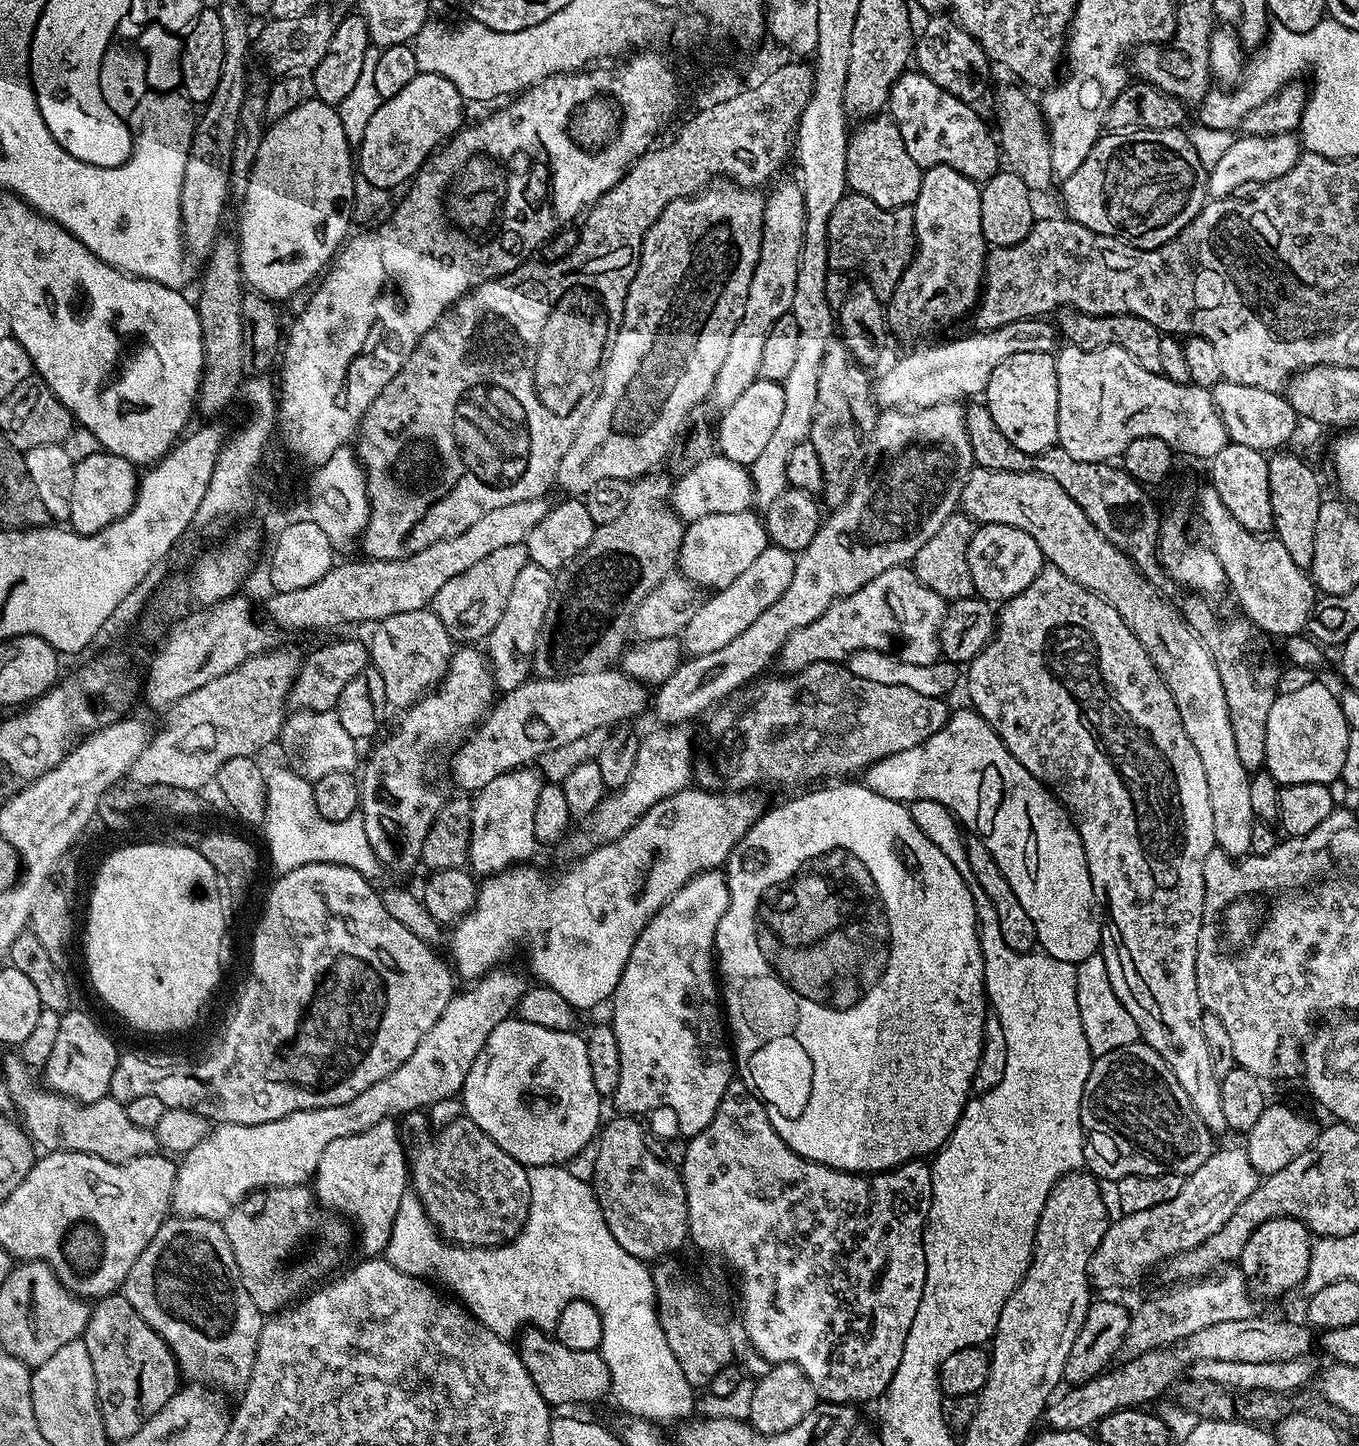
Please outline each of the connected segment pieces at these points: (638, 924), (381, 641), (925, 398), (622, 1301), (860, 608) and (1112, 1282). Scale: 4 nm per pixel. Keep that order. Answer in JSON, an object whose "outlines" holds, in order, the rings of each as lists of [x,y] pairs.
{"outlines":[[[[689,786],[683,788],[678,794],[666,798],[654,806],[650,806],[650,810],[646,814],[642,814],[642,818],[638,818],[635,826],[630,830],[626,830],[626,834],[622,834],[620,841],[611,840],[608,844],[602,844],[599,848],[585,852],[583,856],[579,857],[575,862],[572,862],[576,864],[570,865],[565,872],[558,873],[553,880],[547,880],[536,868],[528,868],[532,866],[513,866],[505,872],[498,872],[494,876],[487,877],[479,885],[475,906],[460,920],[457,920],[451,929],[451,932],[453,932],[452,956],[450,955],[450,960],[454,965],[455,975],[459,979],[461,976],[464,982],[475,982],[479,980],[480,977],[492,971],[493,968],[503,965],[507,961],[504,959],[515,950],[516,944],[520,944],[524,940],[525,946],[532,948],[528,952],[528,960],[532,963],[532,972],[537,976],[535,979],[539,983],[546,985],[548,988],[558,990],[558,994],[562,994],[562,998],[566,998],[566,1002],[570,1002],[578,1010],[598,1007],[603,1000],[605,1003],[611,997],[613,990],[618,986],[622,970],[634,950],[634,942],[638,942],[640,931],[648,925],[650,918],[654,918],[654,914],[658,914],[660,907],[674,894],[678,894],[678,890],[682,890],[682,886],[686,886],[698,873],[710,872],[727,865],[728,855],[734,850],[736,843],[754,827],[757,820],[760,819],[762,813],[765,811],[765,808],[766,804],[763,804],[756,797],[756,794],[753,794],[751,791],[710,792],[699,786]]],[[[406,610],[406,614],[390,614],[390,618],[375,625],[370,639],[370,664],[382,674],[386,682],[386,698],[393,709],[403,710],[429,695],[443,680],[452,661],[454,641],[442,626],[436,613],[422,610]]],[[[1033,318],[1030,320],[1019,320],[1018,322],[1010,322],[1006,326],[998,326],[989,332],[982,332],[979,330],[973,331],[973,336],[964,336],[961,340],[952,340],[949,344],[932,344],[929,348],[920,348],[917,352],[912,352],[909,356],[904,356],[901,360],[896,360],[880,377],[875,377],[872,385],[872,395],[879,407],[884,410],[904,410],[911,406],[913,409],[929,408],[930,406],[938,406],[939,404],[950,404],[953,402],[967,401],[967,396],[979,397],[986,390],[986,386],[990,382],[990,374],[994,374],[994,366],[998,366],[998,362],[1006,362],[1006,358],[1010,358],[1010,354],[1046,354],[1047,352],[1055,353],[1058,348],[1058,332],[1051,323],[1047,324],[1047,319]]],[[[547,1164],[546,1166],[534,1166],[528,1168],[528,1177],[530,1178],[530,1210],[524,1223],[524,1229],[518,1233],[507,1244],[498,1244],[495,1248],[473,1248],[462,1244],[453,1244],[440,1235],[439,1230],[430,1222],[422,1202],[416,1196],[416,1193],[409,1190],[405,1192],[402,1202],[398,1202],[398,1214],[394,1214],[394,1226],[390,1230],[390,1242],[386,1242],[382,1258],[390,1266],[394,1266],[399,1272],[405,1272],[411,1276],[421,1278],[427,1277],[427,1272],[432,1271],[434,1275],[445,1280],[454,1291],[457,1292],[459,1303],[474,1317],[480,1324],[485,1324],[495,1336],[500,1336],[504,1340],[511,1341],[521,1330],[531,1326],[541,1330],[555,1329],[558,1322],[558,1314],[566,1310],[566,1306],[575,1300],[588,1300],[596,1307],[598,1314],[602,1318],[602,1342],[598,1351],[606,1358],[606,1366],[610,1366],[612,1375],[611,1399],[616,1399],[616,1404],[621,1409],[621,1413],[629,1416],[640,1416],[644,1420],[651,1420],[660,1426],[675,1425],[677,1422],[683,1422],[693,1415],[692,1407],[696,1400],[694,1389],[690,1382],[686,1382],[686,1374],[682,1374],[682,1366],[678,1366],[678,1358],[670,1351],[670,1345],[666,1343],[666,1334],[660,1325],[660,1319],[656,1313],[656,1291],[652,1285],[652,1274],[649,1265],[643,1260],[634,1258],[614,1242],[614,1234],[606,1226],[606,1218],[602,1218],[602,1206],[598,1206],[596,1191],[592,1189],[591,1183],[574,1178],[566,1166],[558,1164]]],[[[901,566],[886,570],[886,574],[878,574],[862,590],[834,602],[810,626],[802,626],[802,630],[794,630],[786,638],[778,657],[779,671],[784,674],[801,672],[806,666],[814,666],[818,662],[847,661],[849,656],[853,656],[858,650],[878,650],[879,652],[890,652],[895,654],[902,662],[914,662],[914,666],[930,666],[941,659],[940,650],[940,627],[944,621],[946,611],[946,601],[930,586],[922,586],[918,578],[912,573],[911,567]]],[[[1217,1147],[1189,1176],[1184,1177],[1182,1190],[1170,1202],[1142,1210],[1139,1214],[1122,1214],[1111,1221],[1088,1268],[1089,1281],[1095,1289],[1112,1290],[1136,1284],[1152,1267],[1163,1265],[1174,1256],[1198,1247],[1210,1234],[1222,1230],[1232,1212],[1254,1194],[1261,1182],[1247,1151]]]]}

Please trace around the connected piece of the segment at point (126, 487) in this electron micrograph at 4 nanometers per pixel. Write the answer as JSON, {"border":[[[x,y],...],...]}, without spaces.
{"border":[[[103,450],[90,454],[90,458],[82,458],[76,461],[74,470],[74,486],[70,494],[70,518],[67,523],[71,531],[77,532],[79,536],[98,534],[106,526],[118,522],[125,514],[132,510],[136,504],[138,495],[138,468],[126,458],[118,458],[114,454]]]}

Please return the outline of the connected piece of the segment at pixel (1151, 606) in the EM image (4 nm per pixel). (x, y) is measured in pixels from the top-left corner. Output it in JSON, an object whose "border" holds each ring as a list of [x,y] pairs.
{"border":[[[1004,466],[973,467],[958,508],[977,525],[1005,524],[1026,530],[1026,534],[1038,542],[1051,567],[1098,593],[1122,614],[1122,622],[1126,622],[1138,642],[1142,642],[1146,654],[1150,654],[1158,674],[1166,682],[1180,715],[1182,730],[1186,730],[1186,738],[1194,742],[1194,750],[1198,750],[1198,758],[1202,758],[1206,786],[1210,789],[1210,810],[1214,814],[1216,847],[1237,858],[1249,855],[1253,829],[1258,822],[1250,807],[1250,774],[1238,758],[1234,726],[1230,726],[1230,710],[1226,706],[1226,690],[1222,690],[1222,678],[1218,678],[1212,651],[1185,622],[1179,607],[1171,604],[1136,563],[1100,533],[1094,522],[1082,514],[1078,502],[1074,502],[1052,476],[1042,472],[1017,472]]]}

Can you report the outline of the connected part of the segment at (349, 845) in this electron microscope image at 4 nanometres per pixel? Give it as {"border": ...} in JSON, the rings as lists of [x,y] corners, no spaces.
{"border":[[[281,766],[277,772],[267,773],[262,830],[268,835],[268,856],[277,868],[277,873],[283,874],[307,864],[350,866],[358,870],[358,874],[369,878],[376,878],[376,875],[382,872],[380,860],[370,846],[370,838],[366,838],[364,819],[358,814],[342,822],[330,822],[322,818],[314,802],[312,784],[287,766]]]}

